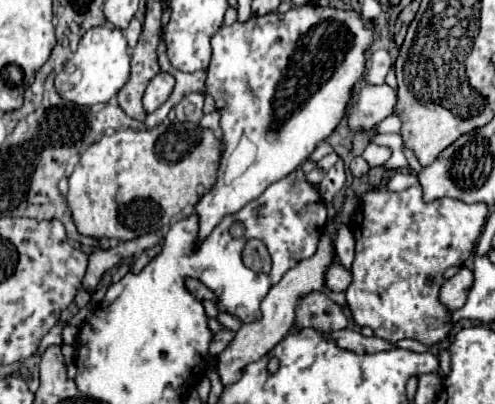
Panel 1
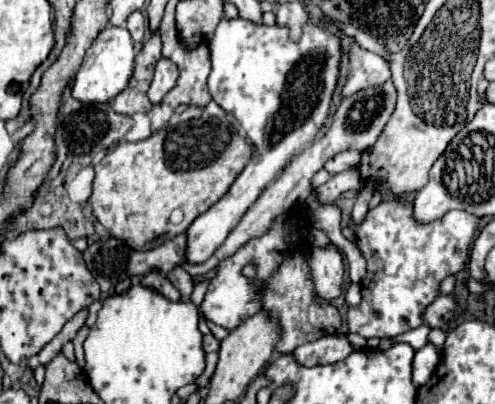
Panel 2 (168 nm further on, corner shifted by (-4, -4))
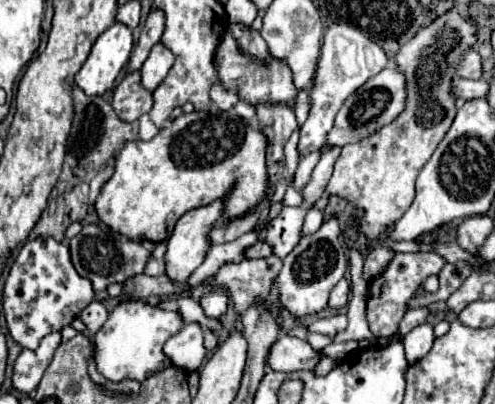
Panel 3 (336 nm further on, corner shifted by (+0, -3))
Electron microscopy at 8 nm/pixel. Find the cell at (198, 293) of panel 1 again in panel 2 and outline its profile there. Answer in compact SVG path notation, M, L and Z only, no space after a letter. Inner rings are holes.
M177 266L175 270L171 270L171 272L167 274L167 278L169 278L171 284L181 292L181 298L183 298L183 300L189 300L191 292L193 292L193 288L195 288L195 280L191 278L191 274L189 274L187 270L183 270L181 266Z

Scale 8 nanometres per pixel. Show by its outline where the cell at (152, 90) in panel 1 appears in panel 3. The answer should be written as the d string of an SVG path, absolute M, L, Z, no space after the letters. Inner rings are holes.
M157 43L141 67L143 87L149 91L155 91L157 85L167 77L169 69L173 67L173 61L175 61L175 55L163 43Z

